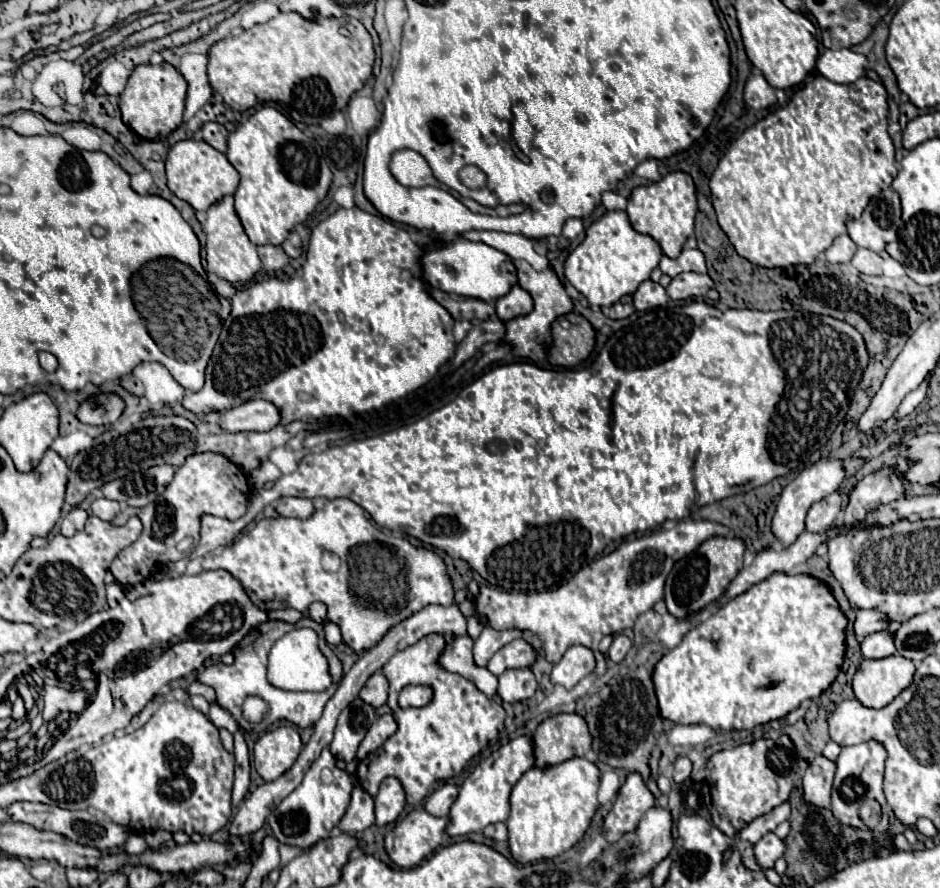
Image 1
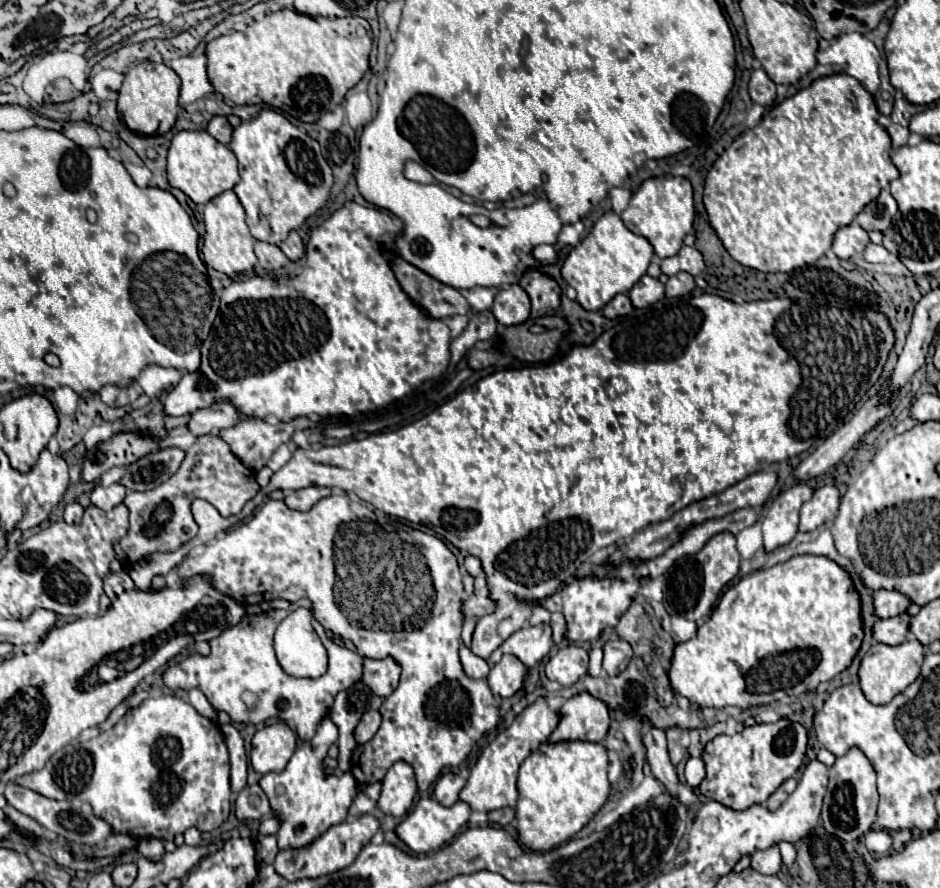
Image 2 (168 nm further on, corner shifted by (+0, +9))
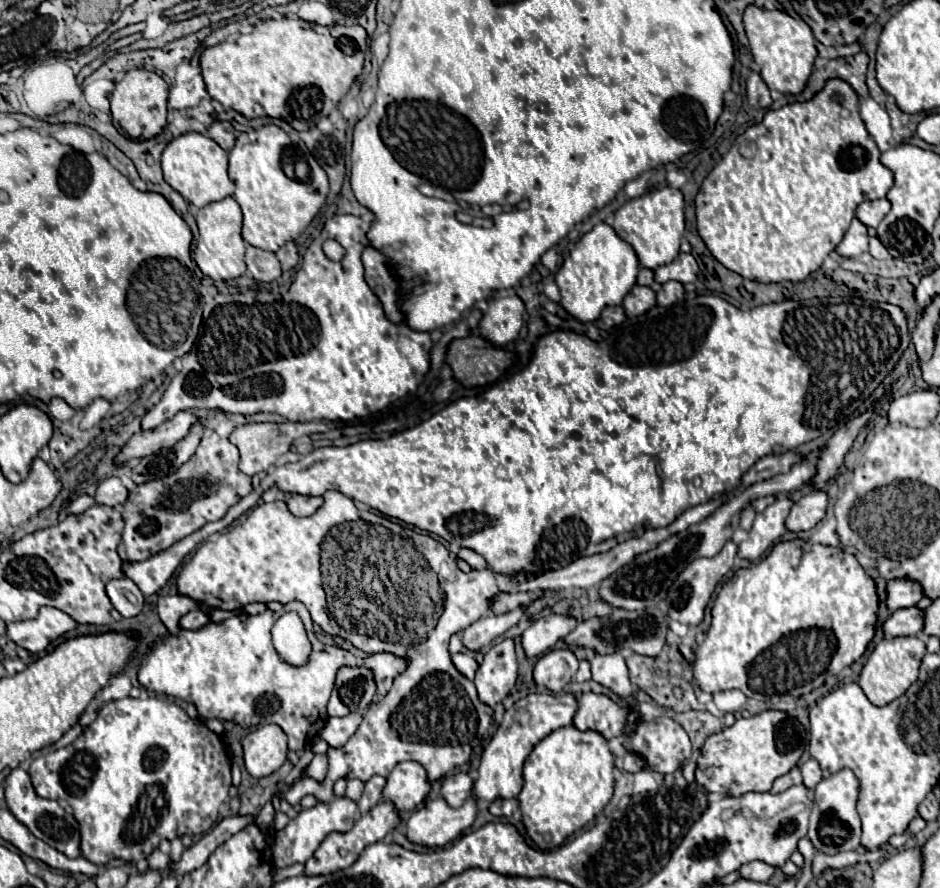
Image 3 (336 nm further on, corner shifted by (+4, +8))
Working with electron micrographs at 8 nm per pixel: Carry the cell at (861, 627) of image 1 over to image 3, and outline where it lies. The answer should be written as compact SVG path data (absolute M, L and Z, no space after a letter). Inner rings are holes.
M907 576L887 582L887 606L891 612L899 608L915 606L921 598L923 598L921 584L917 584L915 580L909 580Z

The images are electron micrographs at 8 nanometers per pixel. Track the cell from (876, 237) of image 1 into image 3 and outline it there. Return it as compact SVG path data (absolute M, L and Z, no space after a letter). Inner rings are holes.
M887 198L881 200L871 200L871 202L863 202L857 208L857 218L865 224L865 226L873 226L877 228L879 222L885 218L885 214L889 212L891 204Z

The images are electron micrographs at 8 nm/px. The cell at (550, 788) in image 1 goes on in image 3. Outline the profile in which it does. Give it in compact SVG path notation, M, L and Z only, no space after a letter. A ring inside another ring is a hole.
M565 726L543 738L525 760L523 768L525 784L521 794L517 796L523 812L523 824L531 840L541 850L553 850L561 846L571 834L581 830L587 822L591 822L613 796L613 782L615 782L613 768L615 768L615 756L609 750L609 742L599 732L593 730L581 732L575 726Z

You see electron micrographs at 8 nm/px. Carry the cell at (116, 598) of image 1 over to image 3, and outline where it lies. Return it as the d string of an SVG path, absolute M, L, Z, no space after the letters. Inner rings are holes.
M120 578L108 582L105 588L106 594L110 601L113 602L115 610L123 616L123 618L135 618L141 614L145 598L141 594L141 590L133 584L129 578ZM133 594L133 598L137 600L135 604L129 600L129 596Z

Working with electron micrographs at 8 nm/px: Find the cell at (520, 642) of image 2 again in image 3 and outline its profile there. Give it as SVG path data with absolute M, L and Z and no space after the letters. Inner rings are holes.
M549 614L535 620L523 634L521 642L527 656L539 656L549 650L559 638L565 638L577 626L575 616L563 614Z

